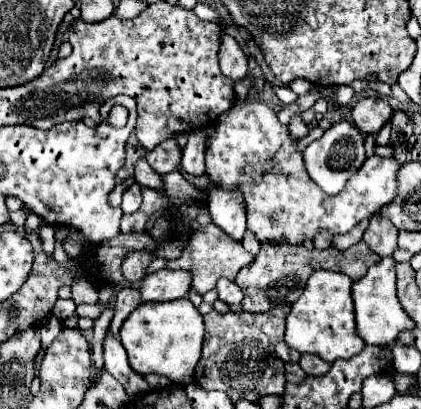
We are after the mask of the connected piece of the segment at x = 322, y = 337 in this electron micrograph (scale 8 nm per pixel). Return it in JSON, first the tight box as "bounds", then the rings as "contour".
{"bounds":[285,271,365,363],"contour":[[[315,271],[305,285],[303,295],[291,305],[287,317],[285,343],[299,353],[315,353],[333,363],[335,359],[351,359],[361,353],[365,341],[355,331],[355,311],[351,297],[353,279],[337,271]]]}

